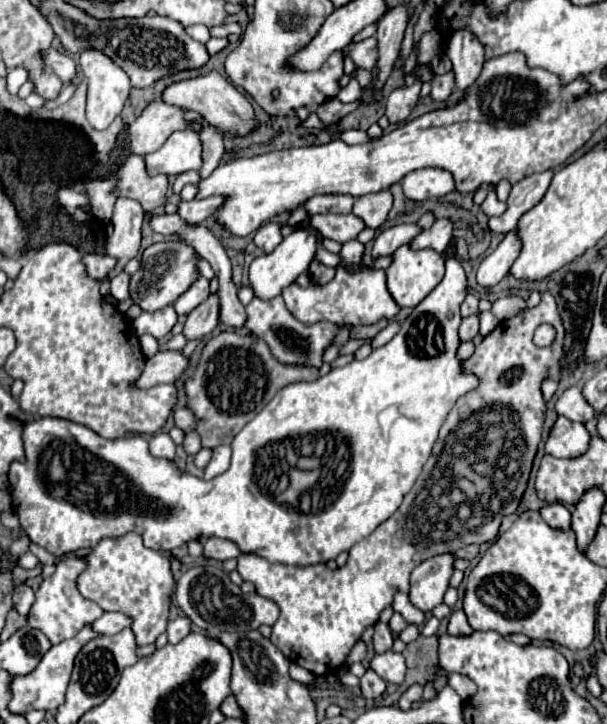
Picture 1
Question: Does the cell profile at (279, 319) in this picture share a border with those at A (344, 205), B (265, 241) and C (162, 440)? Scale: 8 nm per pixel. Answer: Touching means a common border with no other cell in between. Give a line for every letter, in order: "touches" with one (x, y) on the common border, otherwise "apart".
A: apart
B: apart
C: apart

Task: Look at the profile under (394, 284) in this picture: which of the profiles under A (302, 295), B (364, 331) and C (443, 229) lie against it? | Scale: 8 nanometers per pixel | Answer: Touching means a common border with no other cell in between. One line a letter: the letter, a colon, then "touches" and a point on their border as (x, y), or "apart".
A: touches (389, 291)
B: apart
C: touches (425, 248)

